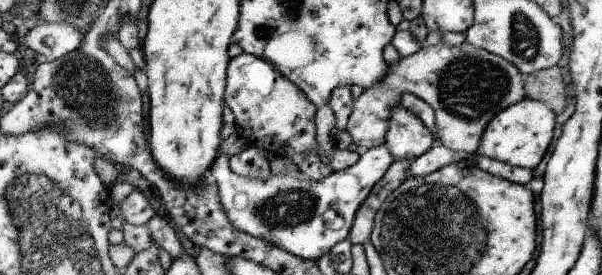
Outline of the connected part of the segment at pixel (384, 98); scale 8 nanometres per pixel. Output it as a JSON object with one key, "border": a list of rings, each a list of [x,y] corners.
{"border":[[[442,41],[438,45],[425,45],[414,55],[400,57],[398,63],[394,63],[394,65],[388,64],[386,75],[378,83],[374,83],[374,87],[364,89],[353,103],[353,109],[345,130],[352,137],[353,143],[364,151],[385,144],[386,131],[390,127],[392,111],[398,107],[398,103],[401,103],[402,97],[406,93],[412,93],[418,99],[422,99],[434,111],[435,137],[439,139],[443,147],[451,151],[476,154],[478,147],[480,147],[480,139],[488,123],[506,107],[515,105],[526,98],[522,79],[523,75],[510,61],[473,47],[466,41],[455,47]]]}

